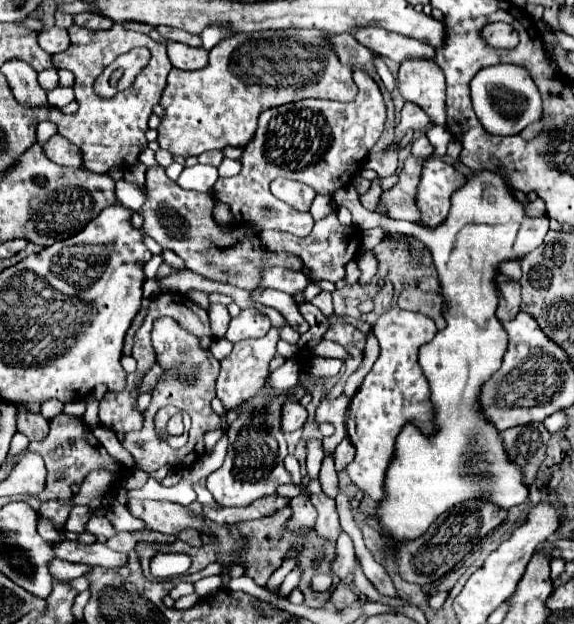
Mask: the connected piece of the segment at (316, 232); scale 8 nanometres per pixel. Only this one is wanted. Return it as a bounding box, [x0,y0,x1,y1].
[259,213,361,283]

